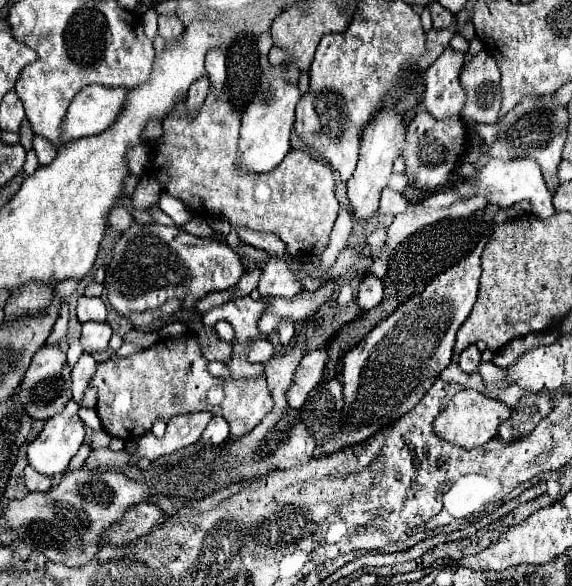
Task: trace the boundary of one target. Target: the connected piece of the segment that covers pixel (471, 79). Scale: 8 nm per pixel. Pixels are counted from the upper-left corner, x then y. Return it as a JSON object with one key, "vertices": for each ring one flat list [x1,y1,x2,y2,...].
{"vertices":[[489,51,477,53,461,71,461,85,467,93,461,117,471,123,495,123,501,109,499,67]]}

